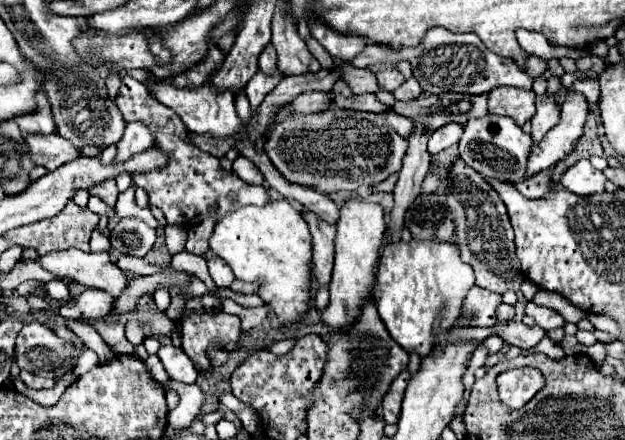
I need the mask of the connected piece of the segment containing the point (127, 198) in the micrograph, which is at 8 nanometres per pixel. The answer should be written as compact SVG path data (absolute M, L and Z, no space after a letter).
M131 185L127 191L119 193L119 199L117 199L117 205L115 205L115 215L109 219L109 229L113 229L117 225L117 221L123 219L123 217L141 217L153 229L159 227L159 221L151 215L149 207L137 207L135 197L133 197L133 191L135 191L135 187Z

